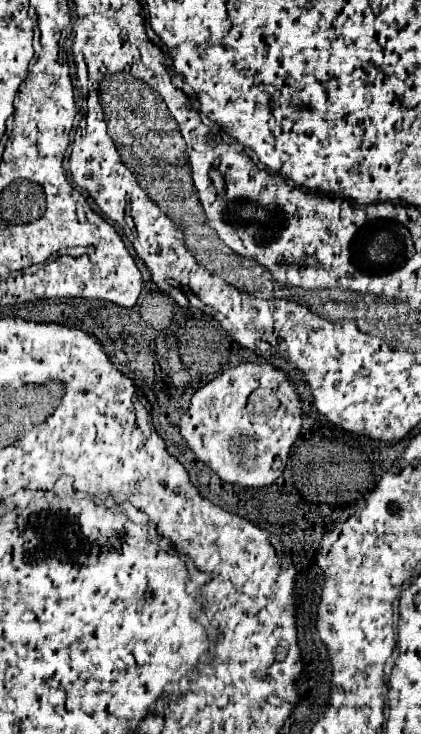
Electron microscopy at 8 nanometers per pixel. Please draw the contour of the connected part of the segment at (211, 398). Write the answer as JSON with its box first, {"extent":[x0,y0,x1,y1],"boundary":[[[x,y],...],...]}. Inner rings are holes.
{"extent":[180,362,302,488],"boundary":[[[242,362],[218,374],[212,382],[196,390],[192,396],[192,406],[180,420],[180,434],[196,454],[200,462],[210,466],[224,482],[262,488],[272,484],[288,462],[292,444],[298,440],[302,430],[302,398],[296,390],[294,380],[288,372],[272,364],[252,364]],[[268,386],[280,400],[278,410],[260,428],[250,422],[246,412],[246,400],[252,390]]]}

